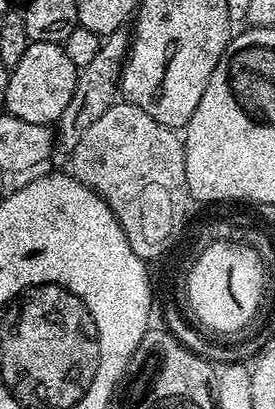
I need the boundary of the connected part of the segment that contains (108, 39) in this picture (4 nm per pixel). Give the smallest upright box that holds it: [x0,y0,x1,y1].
[57,27,133,158]

